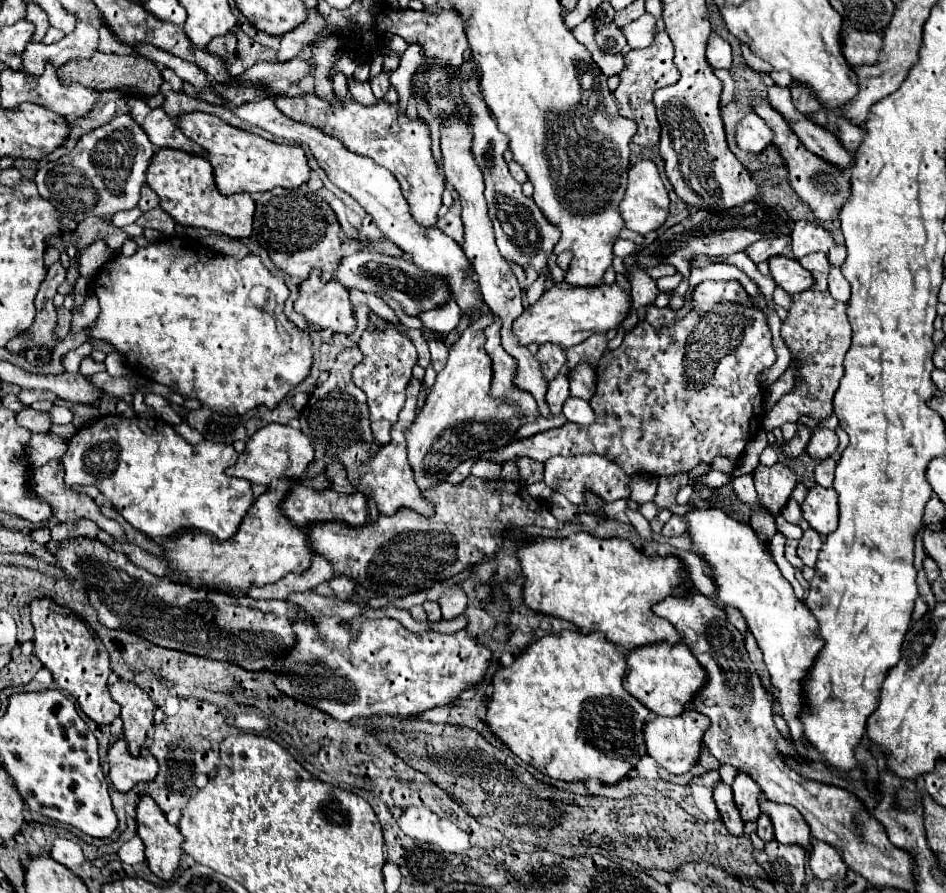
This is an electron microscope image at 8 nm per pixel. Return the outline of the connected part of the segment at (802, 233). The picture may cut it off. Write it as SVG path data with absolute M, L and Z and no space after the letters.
M805 219L795 221L795 229L793 229L791 239L793 239L791 249L793 249L795 259L801 259L803 255L809 255L813 251L827 253L829 247L831 247L831 243L835 243L833 237L831 237L831 233L823 225L809 223Z

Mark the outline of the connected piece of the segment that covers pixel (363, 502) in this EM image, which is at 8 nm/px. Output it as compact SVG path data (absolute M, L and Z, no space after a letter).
M295 483L293 491L287 495L287 499L281 503L281 511L299 527L307 529L315 523L329 523L329 521L339 521L349 527L363 527L367 525L367 499L363 493L353 493L353 495L343 495L337 493L335 489L325 489L325 491L311 491L305 485Z

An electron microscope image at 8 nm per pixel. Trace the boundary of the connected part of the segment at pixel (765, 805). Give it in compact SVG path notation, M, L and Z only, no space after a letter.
M767 799L761 801L761 809L771 815L773 827L775 827L775 839L783 845L799 845L805 851L811 851L811 833L807 823L803 823L803 817L795 807L787 805L775 805Z

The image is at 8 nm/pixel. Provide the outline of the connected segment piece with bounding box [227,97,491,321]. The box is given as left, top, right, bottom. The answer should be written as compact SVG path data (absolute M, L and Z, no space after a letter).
M267 97L263 101L257 101L257 103L245 103L245 105L239 105L239 107L231 107L231 103L229 103L227 107L237 117L241 117L241 119L253 123L253 125L259 125L261 129L265 129L265 131L269 131L269 133L273 133L277 137L293 139L293 141L297 141L301 145L307 145L311 149L313 157L317 159L319 167L327 173L327 177L341 191L349 193L373 217L373 223L385 233L385 237L389 241L393 241L397 247L401 247L405 253L409 253L417 267L421 267L427 273L441 275L449 283L453 299L459 303L461 311L463 313L473 311L473 319L471 321L479 319L481 315L491 313L489 307L485 307L485 303L483 303L479 291L477 291L477 283L475 283L475 277L473 277L475 273L471 271L471 263L467 263L467 257L463 255L463 249L459 245L455 245L455 241L451 237L443 235L443 231L439 231L437 227L425 229L425 227L419 227L419 223L415 223L415 219L411 219L407 201L403 199L403 195L399 191L399 183L385 167L377 165L369 157L361 157L361 155L349 151L339 139L335 139L331 135L325 135L317 127L305 125L305 123L297 123L297 121L285 117L275 107L271 97Z

